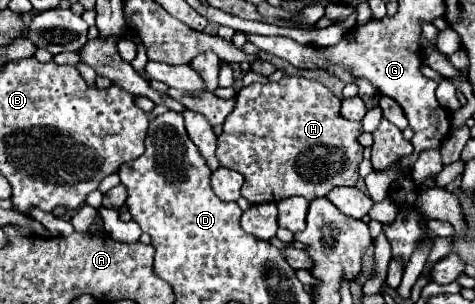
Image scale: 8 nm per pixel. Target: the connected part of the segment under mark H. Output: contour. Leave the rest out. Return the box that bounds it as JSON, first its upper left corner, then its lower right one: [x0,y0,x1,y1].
[217,76,363,204]

